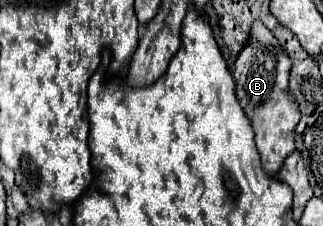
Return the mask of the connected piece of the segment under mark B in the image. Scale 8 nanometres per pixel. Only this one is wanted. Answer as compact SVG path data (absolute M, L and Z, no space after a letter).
M260 23L252 25L250 43L242 49L234 63L234 81L236 81L236 97L252 121L252 129L256 135L256 147L262 159L262 169L276 177L282 169L286 155L294 151L294 127L300 121L298 105L288 89L288 73L290 73L290 59L280 47L278 39Z

